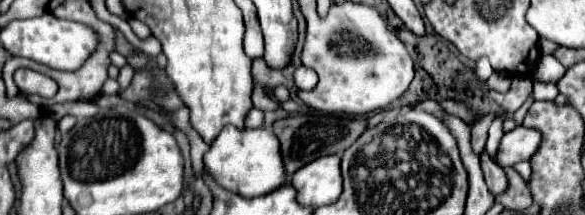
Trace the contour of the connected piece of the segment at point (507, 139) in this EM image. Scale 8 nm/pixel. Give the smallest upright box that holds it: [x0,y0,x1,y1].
[498,126,542,168]

